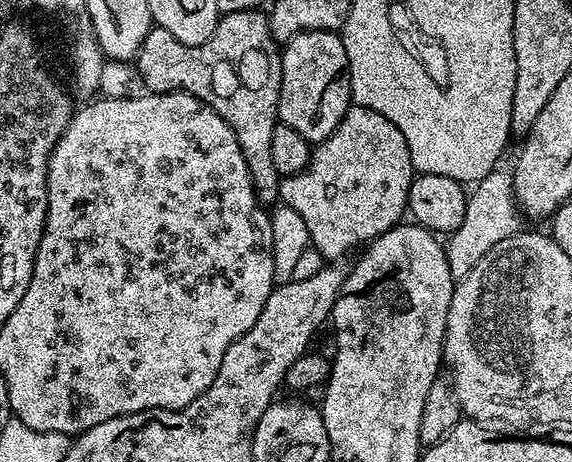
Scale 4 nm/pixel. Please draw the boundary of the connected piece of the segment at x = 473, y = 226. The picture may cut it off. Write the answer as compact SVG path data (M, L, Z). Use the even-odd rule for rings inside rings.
M493 169L484 178L476 181L466 200L468 204L463 223L448 237L445 244L447 262L455 282L463 279L488 250L493 249L504 238L513 236L521 226L521 214L514 198L513 173L508 169Z

